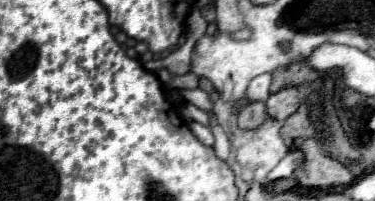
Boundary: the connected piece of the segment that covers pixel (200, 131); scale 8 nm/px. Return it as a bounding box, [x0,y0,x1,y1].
[189,123,215,145]

